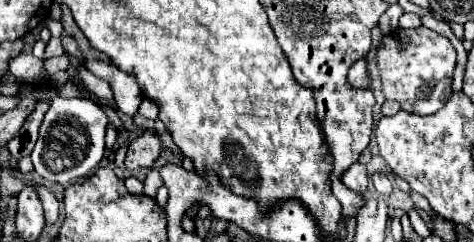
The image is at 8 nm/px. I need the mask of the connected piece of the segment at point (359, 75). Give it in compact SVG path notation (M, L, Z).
M359 59L359 61L351 67L347 79L349 79L349 83L351 83L353 87L359 87L359 89L369 87L369 85L371 85L371 79L369 79L369 71L367 71L367 59Z

